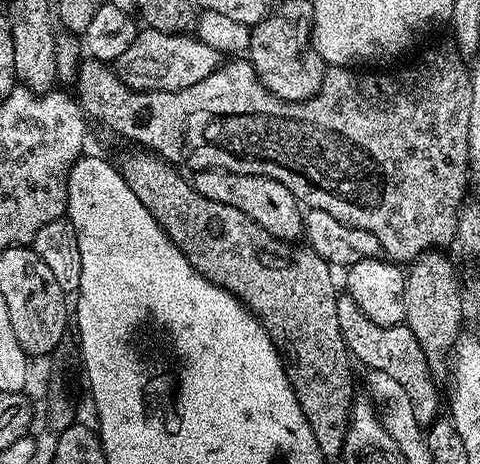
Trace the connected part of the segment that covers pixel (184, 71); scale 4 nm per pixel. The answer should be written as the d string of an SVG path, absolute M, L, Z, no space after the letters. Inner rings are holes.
M144 28L134 37L130 48L115 60L114 69L132 90L178 92L190 88L190 84L198 84L198 80L206 80L221 65L221 53L191 33L167 34Z

